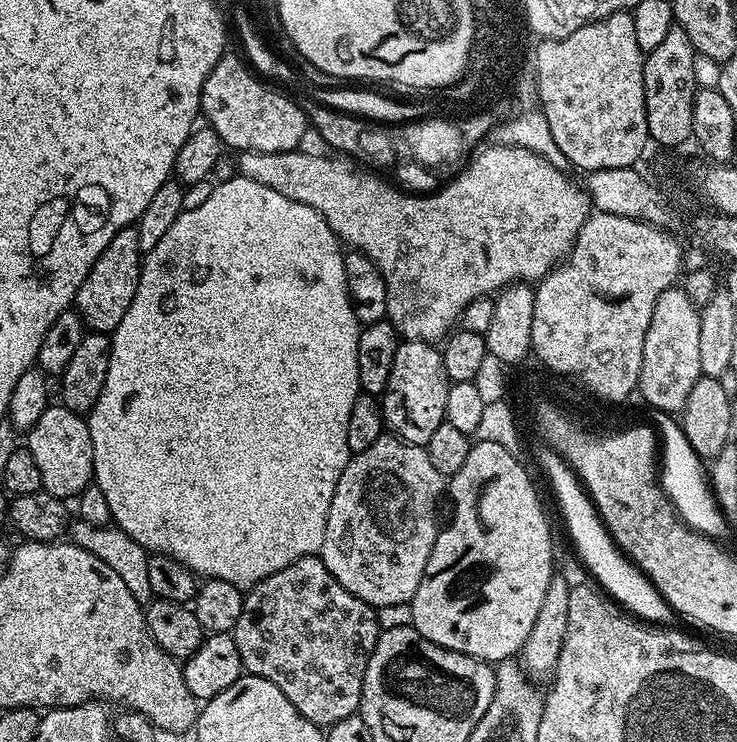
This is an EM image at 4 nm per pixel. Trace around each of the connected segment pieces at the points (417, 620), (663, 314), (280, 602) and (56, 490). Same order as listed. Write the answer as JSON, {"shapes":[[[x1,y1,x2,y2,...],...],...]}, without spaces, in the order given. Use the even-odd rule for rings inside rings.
{"shapes":[[[476,440,473,443,470,454,466,454,466,463,462,466,462,470,458,470,458,474,454,474,450,478,450,496,452,492,452,504,456,509,452,512,452,521,445,528,443,525,437,531,434,550,430,550,430,558,426,562,424,577,410,605,410,611,412,611,411,627,416,628,418,634,422,634,422,638,426,638,446,650,454,650,489,662,503,662,515,657,523,649,530,629,534,627,534,618,538,618,538,609,542,606,542,598,546,595,546,586,550,586,550,578,554,575,554,568,552,568,552,528,548,525,548,516,544,513,543,506,540,505,540,496,536,493,536,488,532,485,527,470,520,465,518,457,516,452,506,450,506,446,502,446,498,442]],[[683,287,667,288,654,302,654,314,650,314,650,326,642,342,642,370,638,385,641,396,649,409,671,414,684,410,684,403,694,390,694,382,701,378,698,334,700,333,701,309,684,293]],[[319,555,303,556,298,558,298,562,290,562,290,566,278,570,278,574,270,574,270,578,259,580,253,588,244,592,242,614,238,614,238,622,232,627,231,634,238,646,238,658,242,658,242,666,247,675,266,678,266,682,274,682,274,686,278,686,278,690,282,690,282,694,286,694,286,698,298,710,298,714,302,714,302,718,306,718,311,724,331,726,342,722,342,718,357,715,362,698,362,682,366,674,366,666,370,662,370,654,382,631,382,624,376,621,376,616,378,616,377,609,373,608,371,604,367,604,362,598,350,594,350,590,346,590,346,586,342,586,342,582,338,582,338,578,334,578,334,574,330,574,330,570,326,570]],[[53,403,42,418,38,418,36,425,26,433,26,447,34,454,34,462,38,462,43,491,61,498,76,498,93,483,94,446,90,442,88,421,63,403]]]}

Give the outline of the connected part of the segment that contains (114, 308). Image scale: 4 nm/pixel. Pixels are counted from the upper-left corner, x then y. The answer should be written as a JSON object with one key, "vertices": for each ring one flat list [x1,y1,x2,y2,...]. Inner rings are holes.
{"vertices":[[134,226,118,230,118,234,110,238,110,246,102,250,98,262,90,266,90,274,86,274,86,282,82,282,74,301,75,311,79,312,85,329,109,334,116,331,118,322,122,322,122,314,126,314,126,310,130,310,130,302,134,302,141,263,138,230]]}

